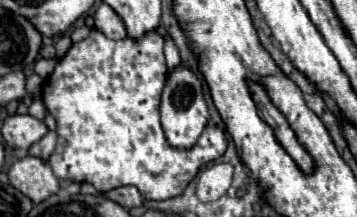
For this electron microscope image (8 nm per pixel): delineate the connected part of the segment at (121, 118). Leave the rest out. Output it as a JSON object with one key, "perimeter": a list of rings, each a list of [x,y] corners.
{"perimeter":[[[92,29],[84,41],[74,43],[58,61],[56,69],[50,73],[42,87],[42,101],[58,125],[58,143],[48,159],[54,175],[78,183],[92,183],[98,191],[108,191],[120,185],[134,185],[144,199],[154,201],[182,195],[188,183],[198,175],[200,167],[224,155],[226,135],[218,127],[206,127],[192,149],[172,149],[166,143],[158,113],[166,77],[168,69],[164,61],[164,39],[158,33],[146,33],[140,41],[132,41],[130,37],[112,41],[98,29]]]}

